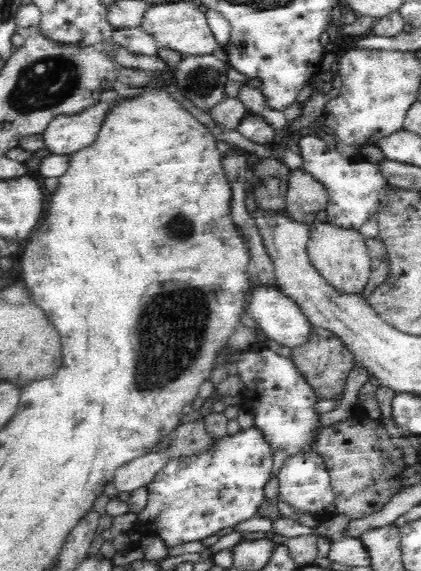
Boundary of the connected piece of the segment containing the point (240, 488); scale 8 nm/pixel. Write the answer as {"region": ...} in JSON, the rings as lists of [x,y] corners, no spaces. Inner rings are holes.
{"region":[[[250,427],[240,430],[234,435],[223,435],[212,440],[204,449],[194,450],[186,455],[169,457],[164,465],[147,483],[147,504],[136,514],[135,529],[142,537],[154,534],[162,540],[167,550],[176,549],[180,545],[204,541],[222,529],[236,527],[244,521],[250,521],[258,514],[264,503],[264,489],[273,476],[272,455],[269,453],[260,432]]]}

